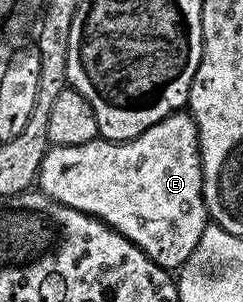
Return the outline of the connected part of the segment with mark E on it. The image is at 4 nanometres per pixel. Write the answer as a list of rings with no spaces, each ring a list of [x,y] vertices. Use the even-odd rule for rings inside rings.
[[[184,109],[175,111],[173,115],[167,115],[165,119],[158,121],[158,125],[150,125],[150,129],[146,129],[138,137],[134,137],[133,139],[113,141],[103,137],[97,137],[97,139],[90,141],[86,145],[49,146],[48,152],[45,153],[44,160],[40,166],[38,187],[39,190],[43,191],[45,195],[49,195],[54,201],[58,201],[70,209],[78,209],[82,213],[93,215],[96,219],[101,219],[107,227],[112,227],[118,233],[122,233],[122,237],[126,237],[131,243],[138,245],[138,249],[142,249],[142,253],[146,253],[146,257],[153,259],[158,266],[169,269],[179,269],[192,258],[192,254],[202,237],[202,233],[210,225],[208,210],[204,204],[204,182],[202,181],[202,165],[200,164],[200,138],[198,137],[198,129],[191,114]]]

